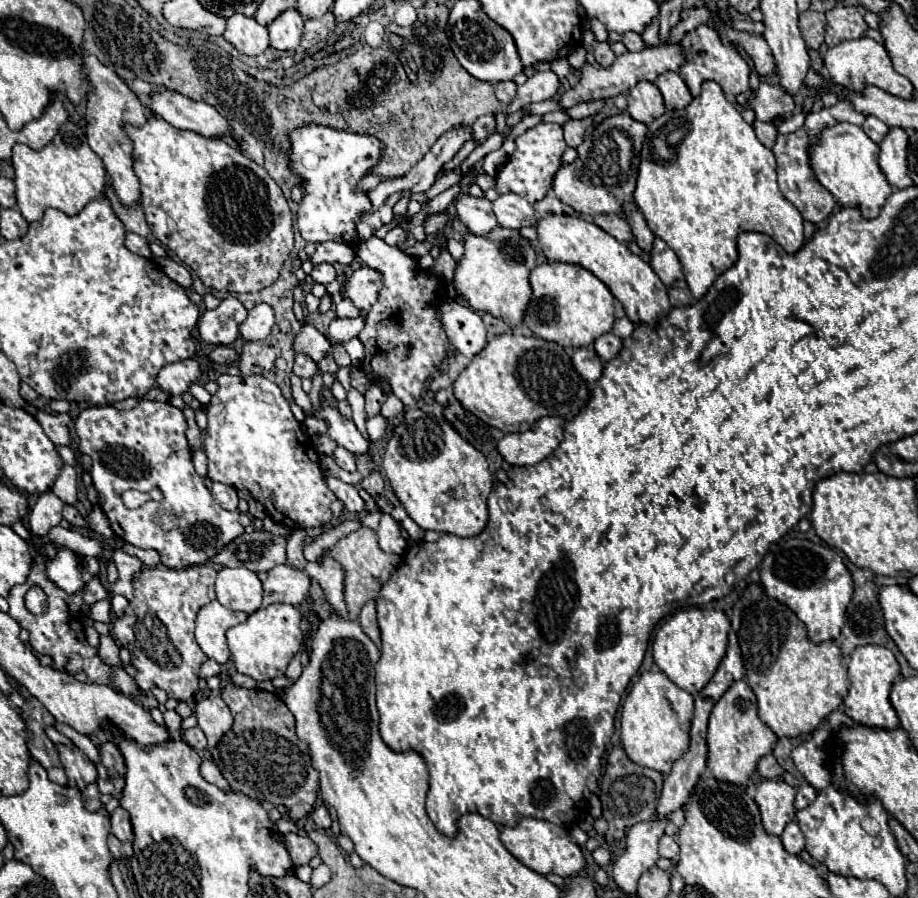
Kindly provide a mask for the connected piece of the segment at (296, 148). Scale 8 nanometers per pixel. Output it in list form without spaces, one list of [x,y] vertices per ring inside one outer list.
[[[305,123],[289,133],[291,153],[289,153],[289,169],[301,177],[301,187],[305,189],[303,201],[297,211],[297,229],[305,241],[311,243],[325,243],[335,241],[343,245],[353,245],[357,241],[357,221],[363,213],[371,209],[371,199],[367,191],[363,191],[359,181],[381,161],[385,145],[373,137],[373,135],[361,135],[345,129],[335,129],[329,125],[317,125],[317,123]]]

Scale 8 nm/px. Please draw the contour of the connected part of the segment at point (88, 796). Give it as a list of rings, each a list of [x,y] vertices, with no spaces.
[[[91,783],[89,787],[85,787],[81,791],[81,795],[83,795],[83,807],[87,811],[99,811],[99,807],[101,807],[101,801],[99,801],[101,793],[99,793],[99,789],[97,789],[95,783]]]

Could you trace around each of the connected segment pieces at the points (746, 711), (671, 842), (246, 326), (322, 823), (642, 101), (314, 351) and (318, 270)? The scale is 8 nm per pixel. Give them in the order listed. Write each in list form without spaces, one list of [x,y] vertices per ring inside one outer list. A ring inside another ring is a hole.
[[[735,681],[715,703],[709,717],[707,767],[711,775],[717,779],[725,779],[729,783],[745,785],[751,773],[755,771],[755,765],[761,759],[761,755],[771,753],[775,743],[777,743],[777,735],[757,715],[757,699],[751,687],[747,685],[747,681]]]
[[[663,835],[661,841],[659,841],[659,857],[677,861],[677,855],[679,855],[679,847],[677,847],[675,839],[669,837],[669,835]]]
[[[259,303],[247,313],[247,319],[239,325],[241,339],[243,341],[261,341],[269,335],[273,323],[275,323],[273,309],[265,303]]]
[[[325,805],[315,807],[313,813],[311,813],[311,817],[313,817],[313,823],[315,823],[319,829],[329,829],[329,827],[331,827],[331,817],[329,817],[329,811],[327,811]]]
[[[641,81],[637,83],[629,97],[627,97],[629,105],[627,105],[627,113],[639,121],[639,123],[653,123],[657,117],[661,117],[665,113],[665,105],[663,105],[663,97],[661,91],[649,83],[649,81]]]
[[[303,325],[297,339],[295,339],[295,351],[309,355],[313,361],[321,361],[323,357],[329,357],[333,353],[331,343],[313,327],[313,325]]]
[[[319,263],[313,267],[311,271],[311,277],[315,283],[321,283],[321,285],[329,285],[331,281],[335,281],[335,267],[329,265],[329,263]]]

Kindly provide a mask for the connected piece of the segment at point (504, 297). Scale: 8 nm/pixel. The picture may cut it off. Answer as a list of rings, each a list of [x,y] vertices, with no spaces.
[[[499,225],[491,233],[481,237],[467,233],[463,237],[463,247],[465,253],[457,261],[449,289],[461,295],[475,311],[491,313],[493,317],[509,323],[511,327],[521,323],[525,307],[531,299],[529,273],[537,265],[537,253],[531,243],[519,231]]]

